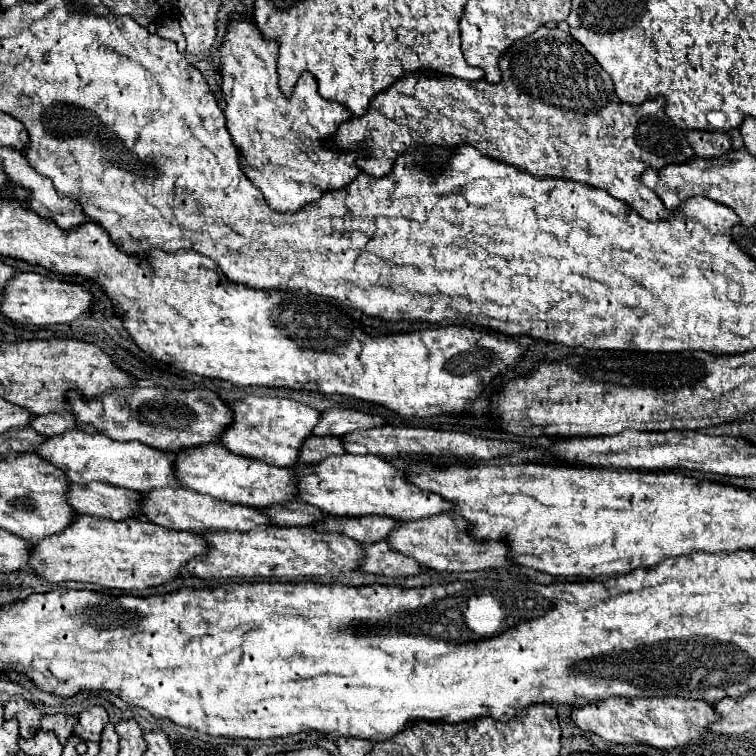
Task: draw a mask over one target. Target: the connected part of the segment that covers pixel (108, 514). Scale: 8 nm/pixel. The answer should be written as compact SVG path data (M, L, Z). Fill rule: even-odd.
M91 482L91 484L69 484L67 492L69 506L79 514L109 518L109 520L125 520L129 516L137 516L139 494L127 488Z

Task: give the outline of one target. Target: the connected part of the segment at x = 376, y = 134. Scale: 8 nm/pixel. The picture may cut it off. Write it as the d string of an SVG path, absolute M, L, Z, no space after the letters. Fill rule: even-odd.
M543 26L531 36L515 42L509 52L501 56L499 68L503 72L499 84L467 82L453 76L439 76L435 72L407 74L391 88L377 94L365 116L353 116L339 126L339 134L333 136L335 148L365 150L367 154L356 161L357 166L361 170L375 170L371 176L381 178L393 170L395 160L411 146L457 148L469 144L489 158L499 158L501 162L525 168L525 172L535 176L567 178L607 190L613 198L627 202L645 220L667 218L669 210L663 206L661 198L641 182L641 174L647 168L659 170L667 164L687 164L695 158L695 152L689 146L685 132L667 118L665 98L653 98L641 106L619 102L615 98L611 76L579 42L575 44L571 34L561 32L559 28Z

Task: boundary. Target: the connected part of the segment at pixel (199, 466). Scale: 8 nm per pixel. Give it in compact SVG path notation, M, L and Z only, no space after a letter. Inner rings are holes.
M219 442L203 444L199 448L183 448L183 452L173 456L173 470L183 488L209 494L231 504L265 508L295 498L295 488L291 488L291 468L275 468L251 458L235 456Z

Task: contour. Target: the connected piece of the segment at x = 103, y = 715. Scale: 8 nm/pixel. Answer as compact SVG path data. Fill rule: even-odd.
M89 706L87 710L83 710L79 714L73 732L77 736L81 736L85 742L89 742L89 740L99 742L101 732L107 722L109 722L109 718L107 718L107 710L103 706Z

